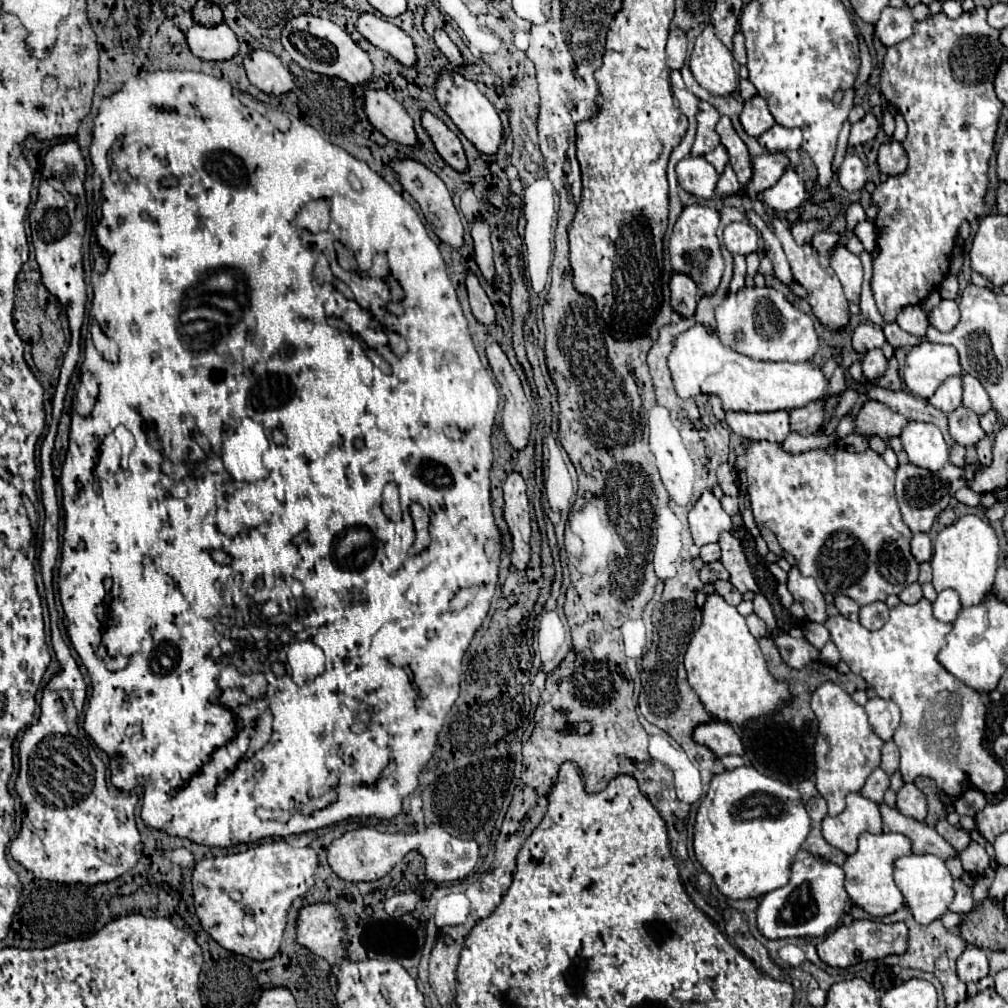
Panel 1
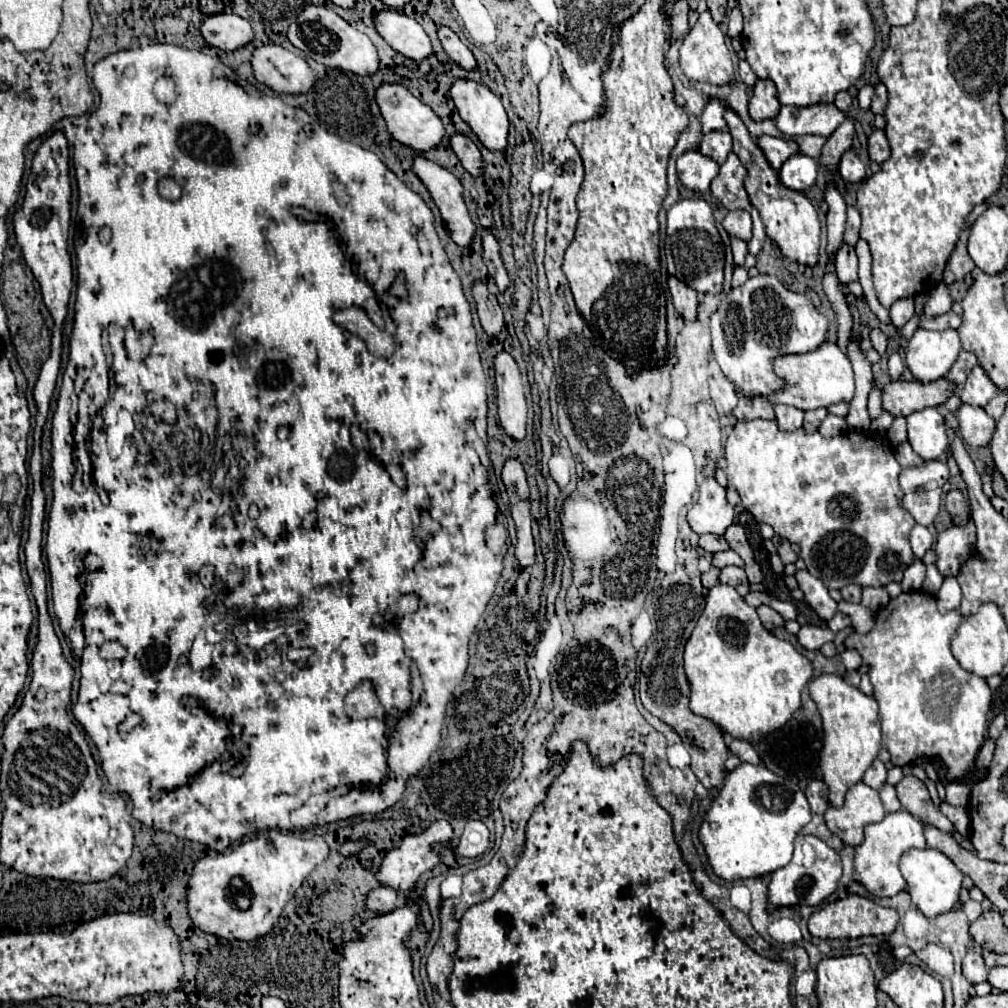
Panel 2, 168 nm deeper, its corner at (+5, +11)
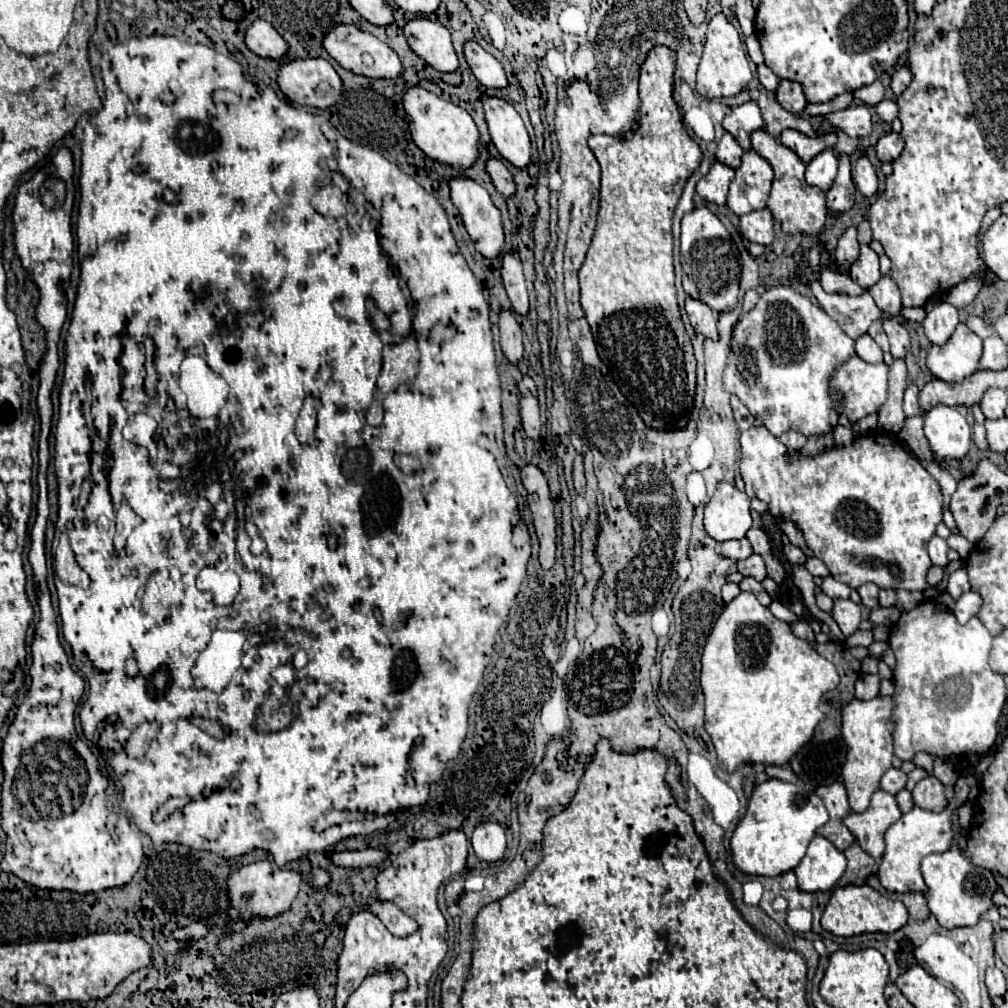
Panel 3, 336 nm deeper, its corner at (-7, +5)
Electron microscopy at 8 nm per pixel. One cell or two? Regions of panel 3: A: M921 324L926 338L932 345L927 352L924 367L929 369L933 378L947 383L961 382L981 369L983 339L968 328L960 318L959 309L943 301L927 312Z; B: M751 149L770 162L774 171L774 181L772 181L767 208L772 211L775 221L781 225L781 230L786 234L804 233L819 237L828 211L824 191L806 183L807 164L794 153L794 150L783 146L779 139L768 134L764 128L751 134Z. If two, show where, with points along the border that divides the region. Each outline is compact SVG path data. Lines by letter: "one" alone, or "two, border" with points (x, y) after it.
A: two, border (960, 318), (950, 337), (944, 343), (932, 345)
B: one

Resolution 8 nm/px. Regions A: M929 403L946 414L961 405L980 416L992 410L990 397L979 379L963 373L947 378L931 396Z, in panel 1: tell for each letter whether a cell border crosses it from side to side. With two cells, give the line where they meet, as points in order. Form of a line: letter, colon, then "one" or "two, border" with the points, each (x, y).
A: two, border (964, 374), (961, 377), (962, 404)

